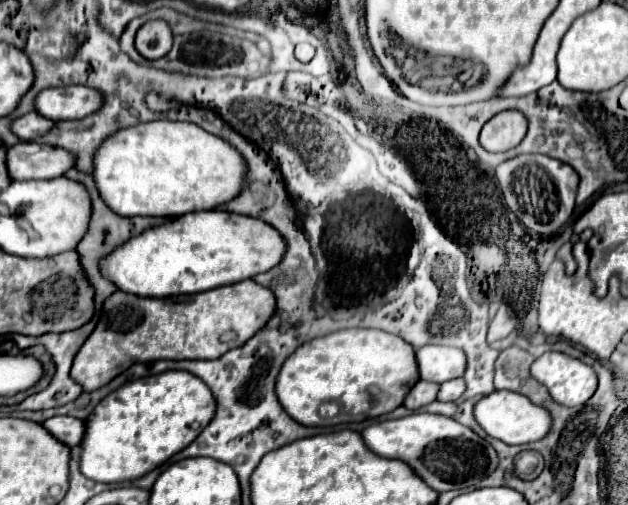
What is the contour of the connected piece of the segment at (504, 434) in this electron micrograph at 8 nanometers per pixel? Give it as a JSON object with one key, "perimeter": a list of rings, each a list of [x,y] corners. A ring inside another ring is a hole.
{"perimeter":[[[492,391],[490,395],[482,397],[476,405],[474,405],[474,417],[478,421],[478,425],[494,439],[504,441],[506,445],[524,445],[524,443],[532,443],[538,441],[546,435],[546,431],[550,429],[550,415],[548,411],[544,411],[544,407],[534,405],[528,397],[514,393],[514,391]]]}

